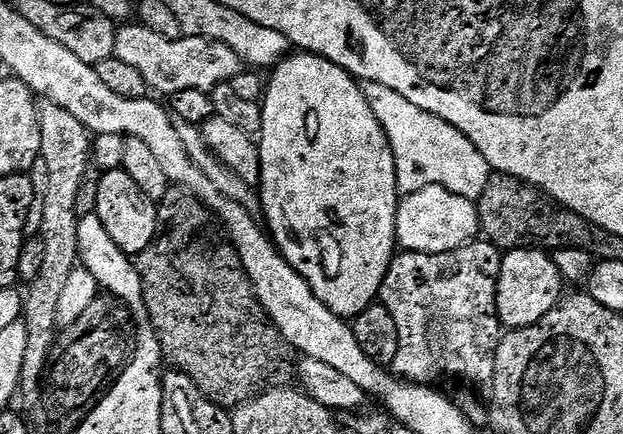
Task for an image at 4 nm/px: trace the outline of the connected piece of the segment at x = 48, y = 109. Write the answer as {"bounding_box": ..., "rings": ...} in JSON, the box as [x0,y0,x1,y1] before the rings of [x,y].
{"bounding_box":[19,102,91,412],"rings":[[[48,102],[42,103],[39,107],[39,130],[41,131],[41,158],[43,162],[47,162],[47,194],[40,197],[43,202],[43,226],[41,227],[39,238],[43,242],[43,246],[47,246],[47,254],[43,257],[43,266],[39,270],[39,278],[28,281],[27,288],[29,288],[29,293],[26,291],[23,296],[23,323],[27,326],[27,351],[25,351],[23,357],[23,374],[21,375],[21,387],[19,389],[19,400],[25,403],[25,408],[29,412],[33,412],[36,408],[40,409],[43,404],[43,381],[47,375],[47,369],[49,366],[49,355],[53,353],[53,345],[57,343],[57,338],[59,335],[59,325],[57,322],[57,315],[59,314],[59,298],[63,295],[63,289],[67,287],[67,278],[71,278],[71,270],[78,267],[78,214],[76,210],[76,198],[81,185],[86,177],[90,175],[91,170],[91,133],[85,129],[83,122],[79,122],[79,118],[75,118],[72,114],[67,114],[67,110],[63,110],[63,106],[55,106]]]}

